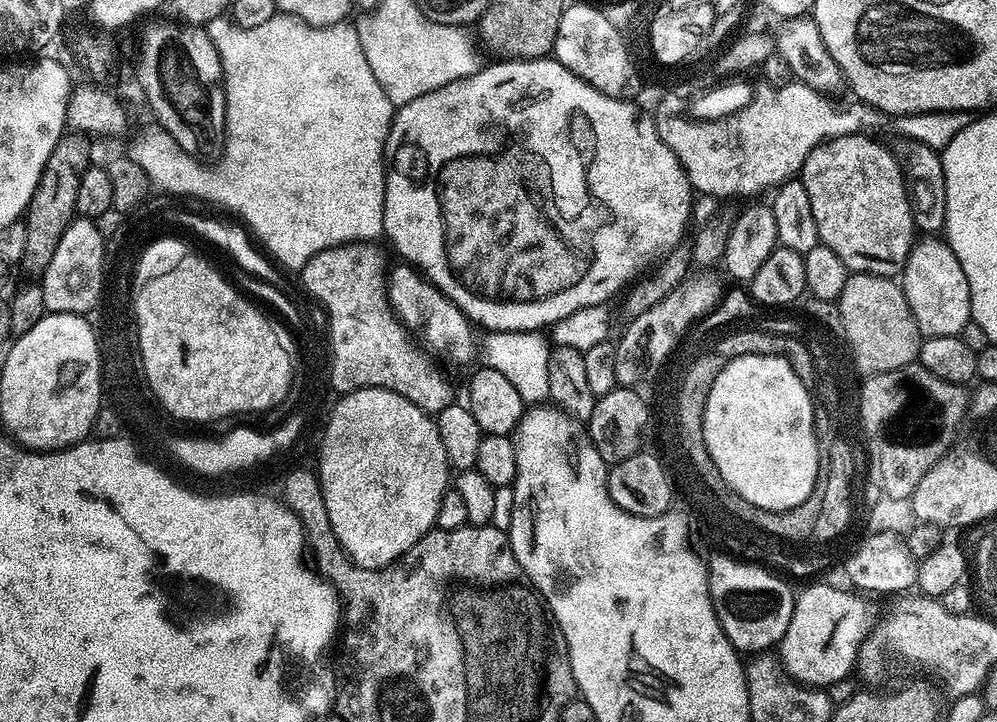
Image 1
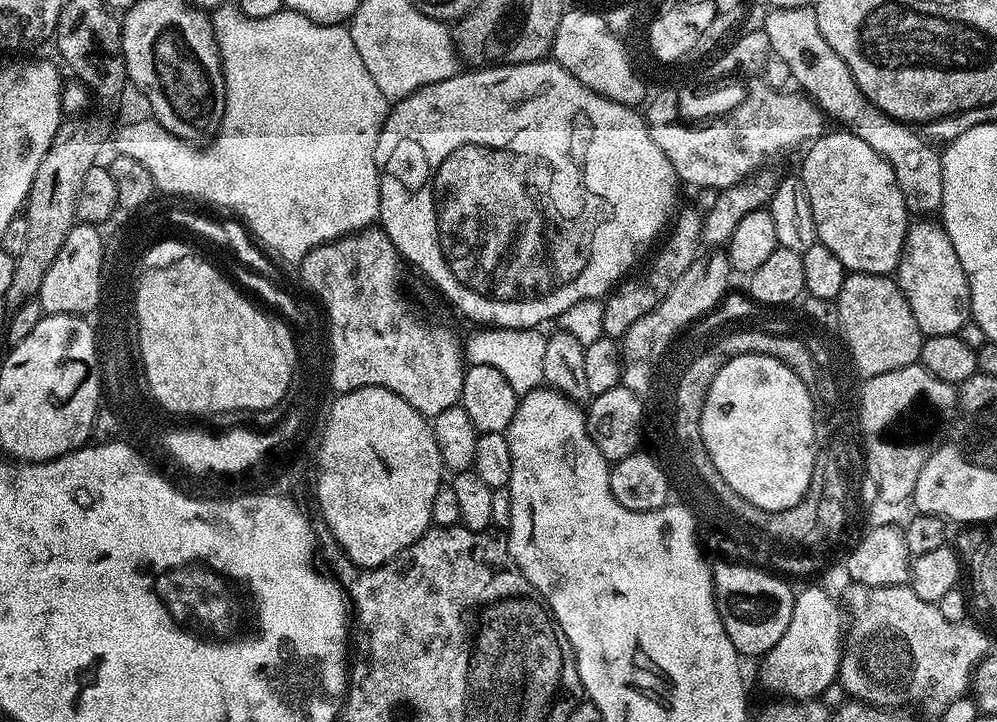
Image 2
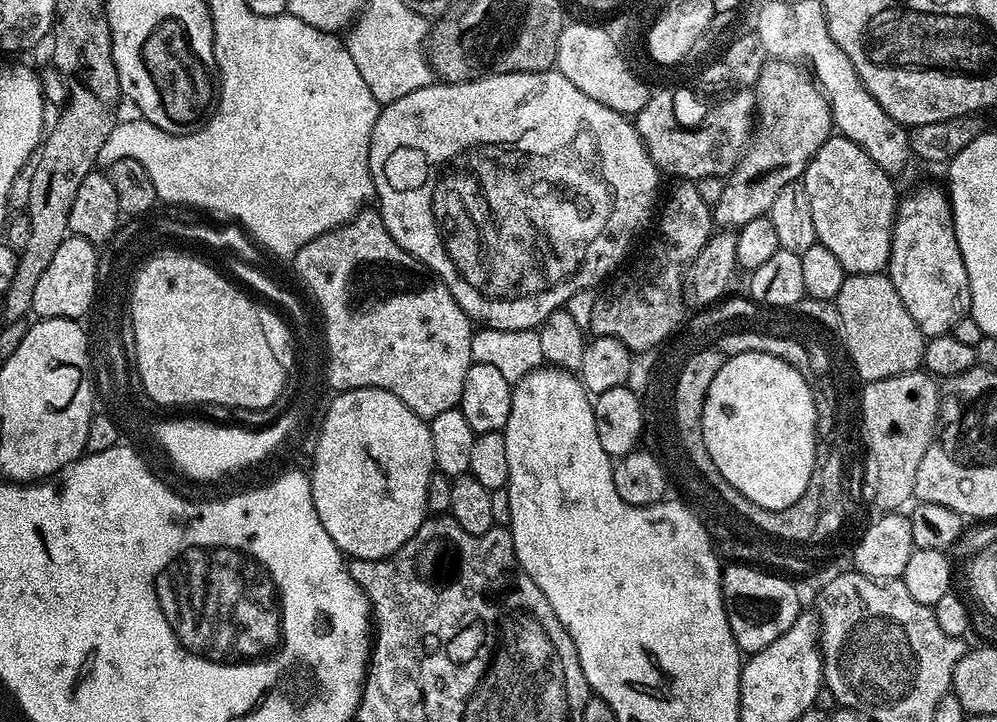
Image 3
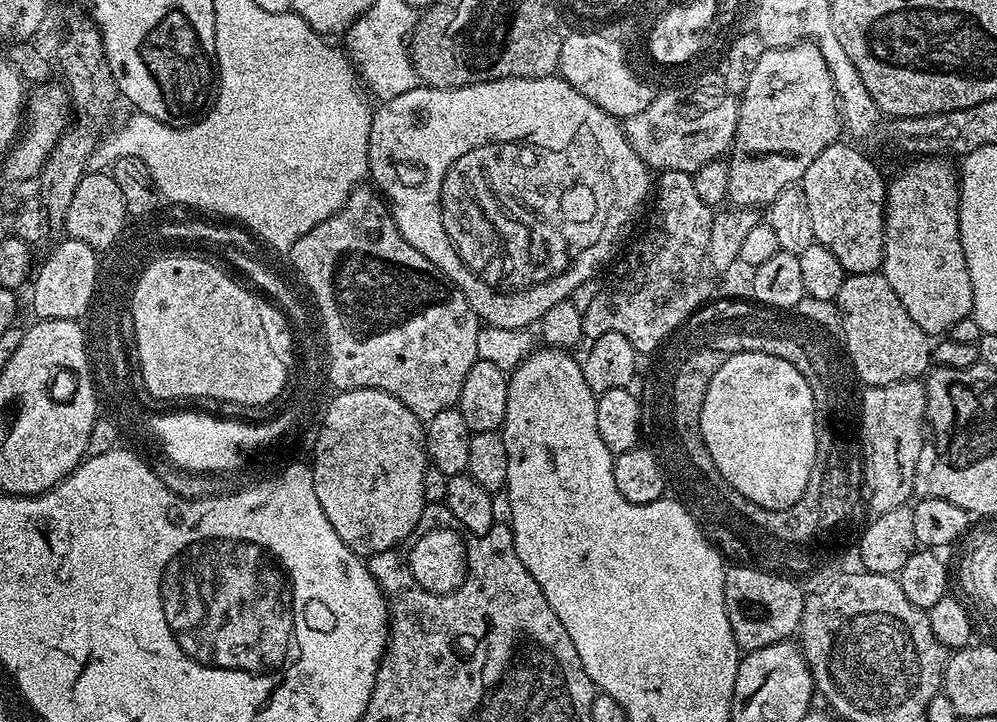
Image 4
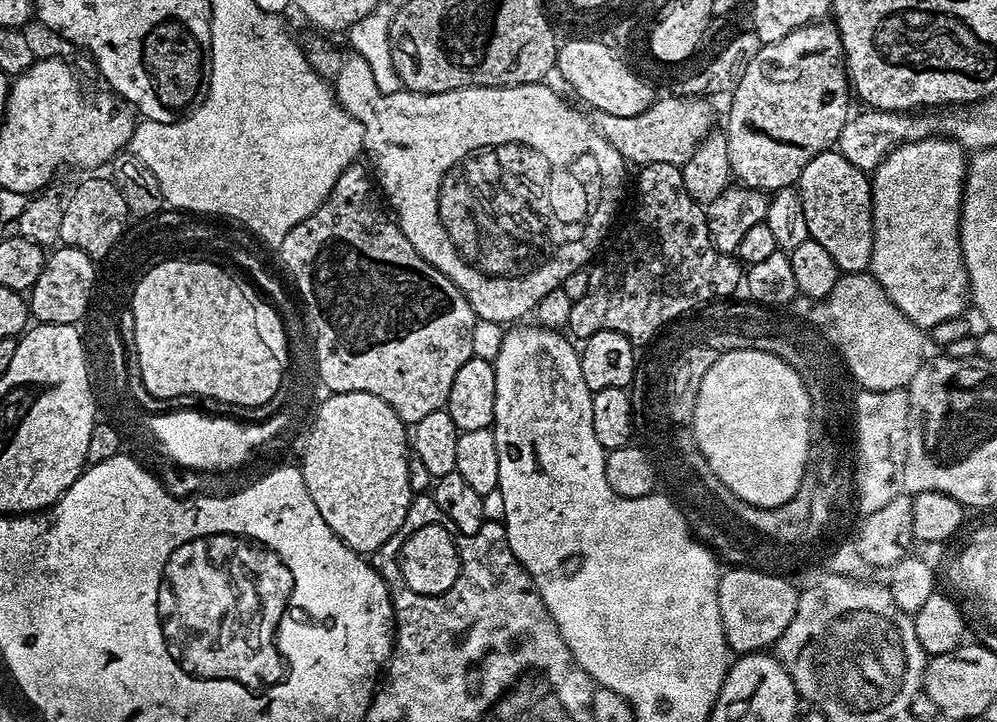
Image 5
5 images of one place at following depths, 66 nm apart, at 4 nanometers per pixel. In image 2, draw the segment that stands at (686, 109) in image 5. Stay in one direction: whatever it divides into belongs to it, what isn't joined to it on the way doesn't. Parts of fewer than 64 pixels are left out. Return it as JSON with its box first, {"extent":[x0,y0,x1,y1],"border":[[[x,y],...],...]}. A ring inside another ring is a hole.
{"extent":[646,78,825,190],"border":[[[760,78],[753,80],[756,81],[747,85],[740,105],[723,116],[709,119],[703,126],[689,126],[678,119],[677,97],[672,92],[660,92],[656,100],[647,101],[646,119],[650,138],[654,138],[654,142],[658,142],[658,150],[670,158],[670,166],[674,166],[677,177],[683,183],[685,180],[693,184],[696,190],[732,188],[763,169],[760,167],[771,156],[787,148],[796,148],[799,144],[807,145],[825,131],[821,111],[807,95],[780,93],[778,89],[763,84]]]}

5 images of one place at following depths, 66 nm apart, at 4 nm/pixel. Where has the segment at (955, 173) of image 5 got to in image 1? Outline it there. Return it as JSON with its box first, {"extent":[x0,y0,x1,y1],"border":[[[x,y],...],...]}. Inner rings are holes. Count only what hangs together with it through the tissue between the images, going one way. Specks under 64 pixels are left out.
{"extent":[902,234,972,338],"border":[[[932,234],[920,239],[908,252],[902,273],[902,287],[914,314],[914,322],[918,322],[920,335],[924,338],[959,336],[962,326],[972,319],[970,286],[966,282],[966,274],[962,274],[962,262],[954,258],[954,250],[943,239]]]}

